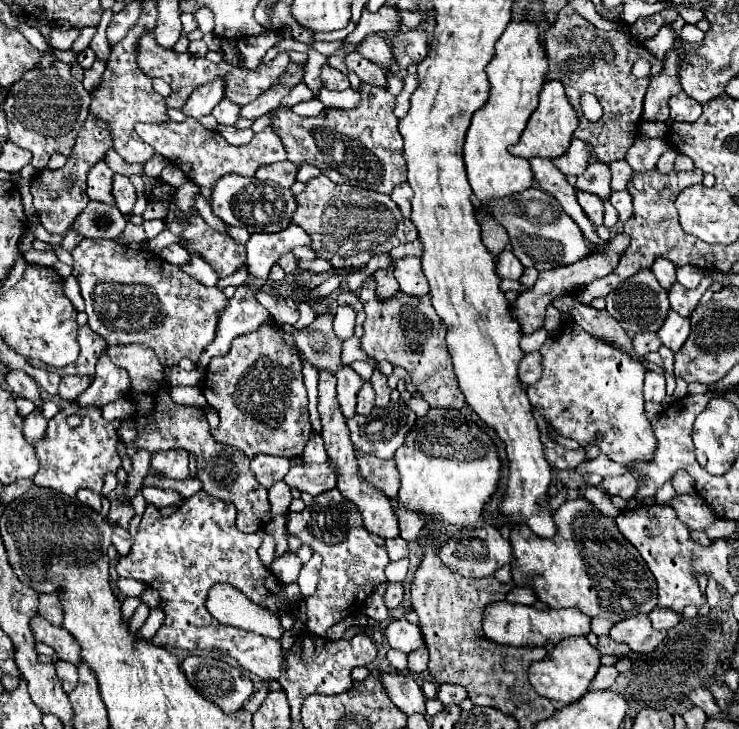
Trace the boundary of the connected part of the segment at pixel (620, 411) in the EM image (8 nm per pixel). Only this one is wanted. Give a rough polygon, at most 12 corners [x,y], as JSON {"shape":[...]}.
{"shape":[[575,322],[527,386],[549,428],[651,458],[639,360]]}

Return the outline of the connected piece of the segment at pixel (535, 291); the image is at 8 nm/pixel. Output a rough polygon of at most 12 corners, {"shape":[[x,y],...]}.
{"shape":[[627,234],[605,252],[541,272],[511,304],[523,334],[543,328],[555,296],[611,274],[629,246]]}

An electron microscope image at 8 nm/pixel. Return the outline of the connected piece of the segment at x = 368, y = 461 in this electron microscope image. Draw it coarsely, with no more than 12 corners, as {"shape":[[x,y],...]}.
{"shape":[[357,452],[361,474],[387,498],[397,498],[399,474],[393,460]]}

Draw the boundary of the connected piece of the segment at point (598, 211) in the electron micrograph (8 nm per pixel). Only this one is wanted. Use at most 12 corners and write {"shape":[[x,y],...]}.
{"shape":[[577,190],[577,200],[595,226],[603,224],[603,202]]}

